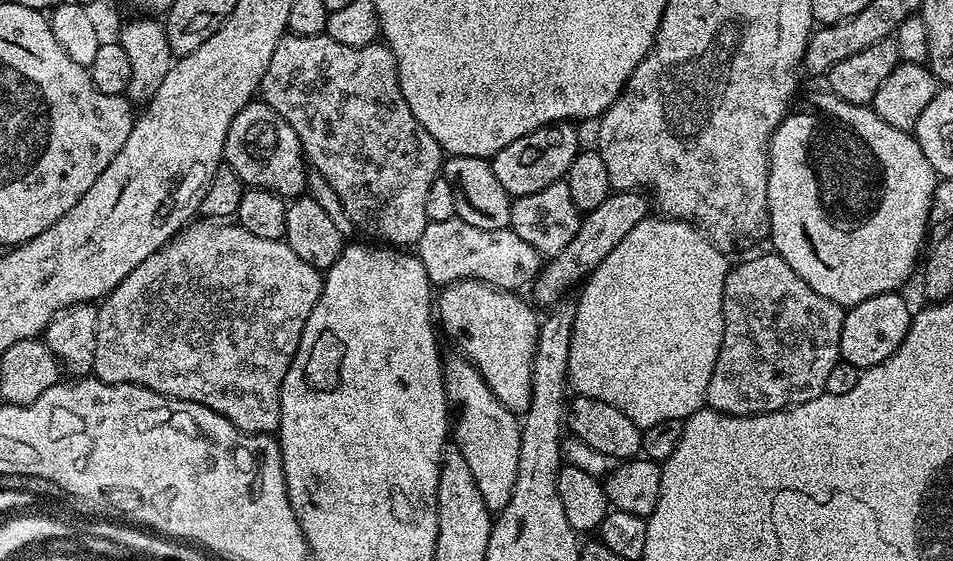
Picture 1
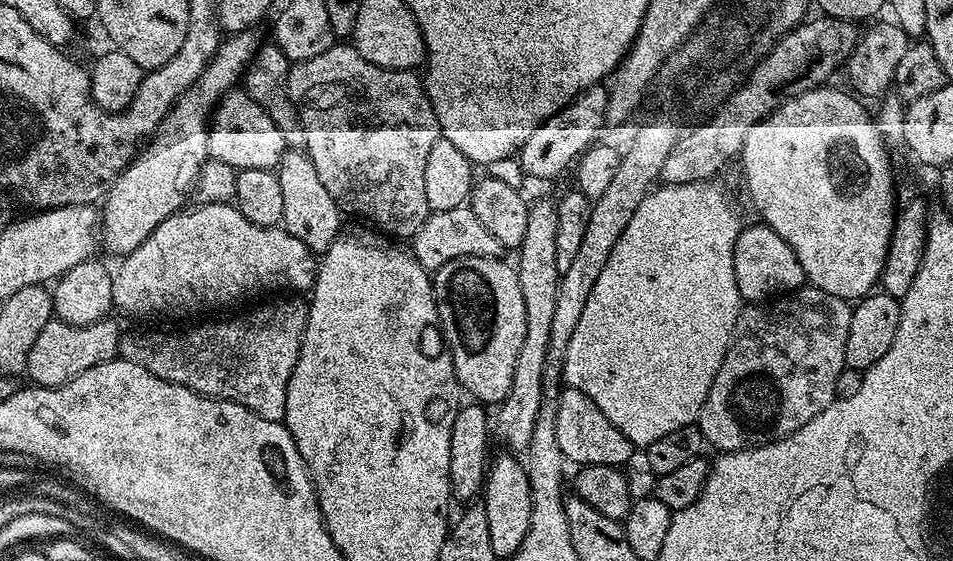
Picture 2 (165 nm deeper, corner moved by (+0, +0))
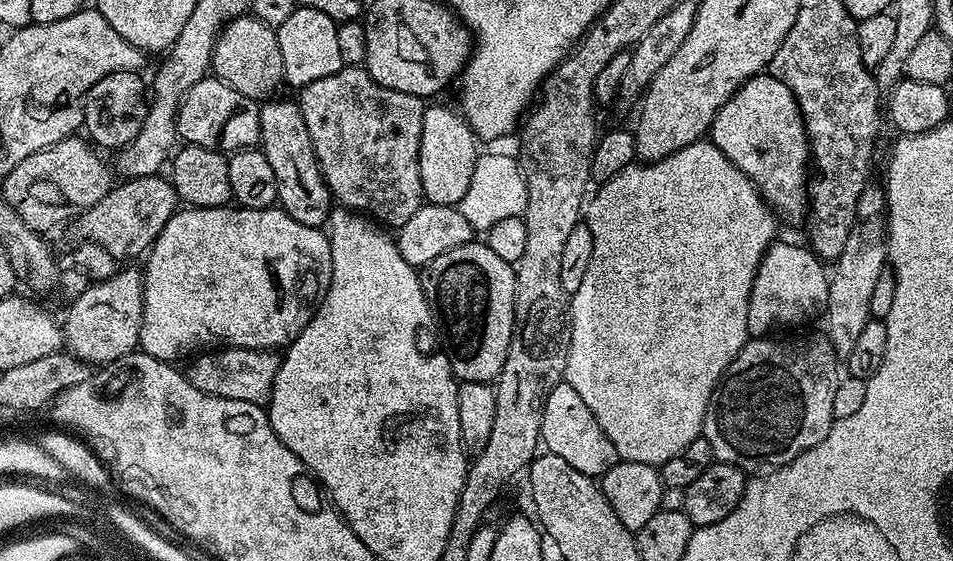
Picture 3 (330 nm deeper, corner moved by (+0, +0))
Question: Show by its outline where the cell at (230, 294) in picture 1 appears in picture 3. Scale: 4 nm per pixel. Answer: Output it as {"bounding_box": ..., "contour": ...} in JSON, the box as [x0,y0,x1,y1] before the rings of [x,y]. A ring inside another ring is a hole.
{"bounding_box":[186,348,281,406],"contour":[[[254,348],[208,350],[191,361],[193,364],[186,368],[186,375],[191,384],[198,386],[198,390],[211,396],[234,398],[238,402],[264,406],[272,396],[274,380],[280,370],[280,361],[281,357],[272,350]]]}

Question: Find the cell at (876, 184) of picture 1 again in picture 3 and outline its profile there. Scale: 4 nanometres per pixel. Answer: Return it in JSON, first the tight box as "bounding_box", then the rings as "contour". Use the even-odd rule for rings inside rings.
{"bounding_box":[710,74,810,220],"contour":[[[774,74],[752,76],[718,110],[710,129],[710,143],[718,146],[742,174],[749,176],[760,189],[761,196],[768,202],[768,207],[781,217],[796,220],[805,215],[808,206],[808,186],[810,183],[810,149],[808,133],[804,130],[804,115],[796,104],[794,94]]]}

